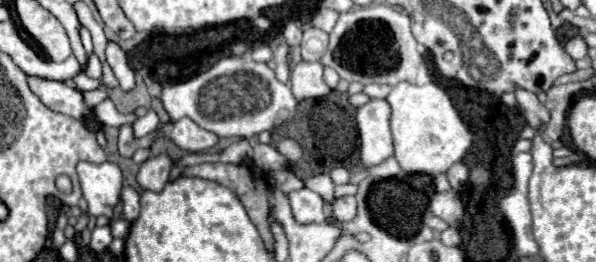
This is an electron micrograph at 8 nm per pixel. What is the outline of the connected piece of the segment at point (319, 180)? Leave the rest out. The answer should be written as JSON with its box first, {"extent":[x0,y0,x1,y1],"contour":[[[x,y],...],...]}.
{"extent":[304,174,334,222],"contour":[[[318,174],[318,176],[312,176],[304,182],[310,190],[318,192],[324,200],[326,200],[326,222],[330,222],[330,200],[334,196],[334,182],[330,178],[330,174]]]}

